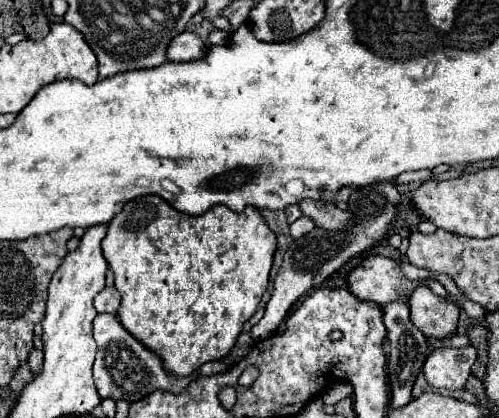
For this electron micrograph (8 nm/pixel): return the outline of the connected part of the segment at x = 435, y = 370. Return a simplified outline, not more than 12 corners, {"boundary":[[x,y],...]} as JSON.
{"boundary":[[476,348],[432,350],[422,366],[434,388],[458,390],[476,362]]}

